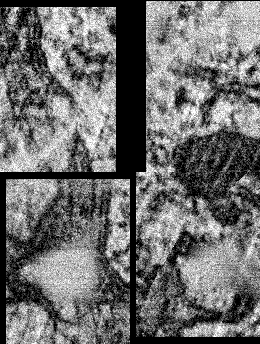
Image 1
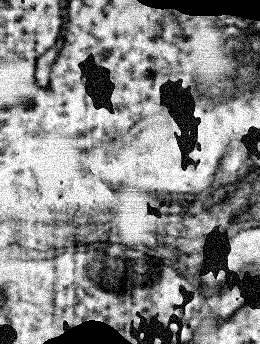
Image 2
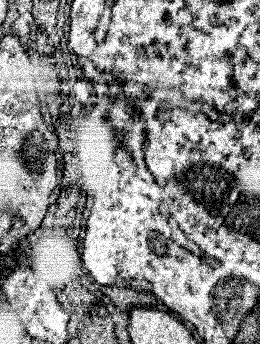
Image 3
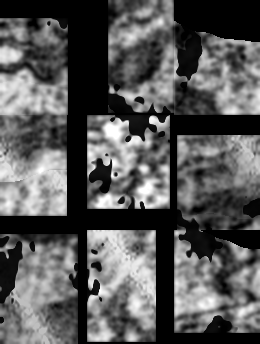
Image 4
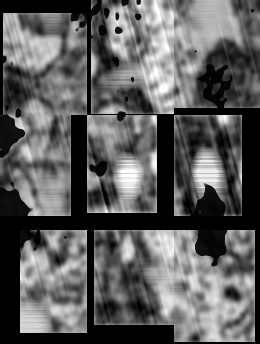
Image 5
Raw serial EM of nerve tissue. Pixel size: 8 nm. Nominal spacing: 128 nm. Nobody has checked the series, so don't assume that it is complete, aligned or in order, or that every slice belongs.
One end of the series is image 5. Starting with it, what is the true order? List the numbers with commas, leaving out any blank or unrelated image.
5, 4, 2, 3, 1

